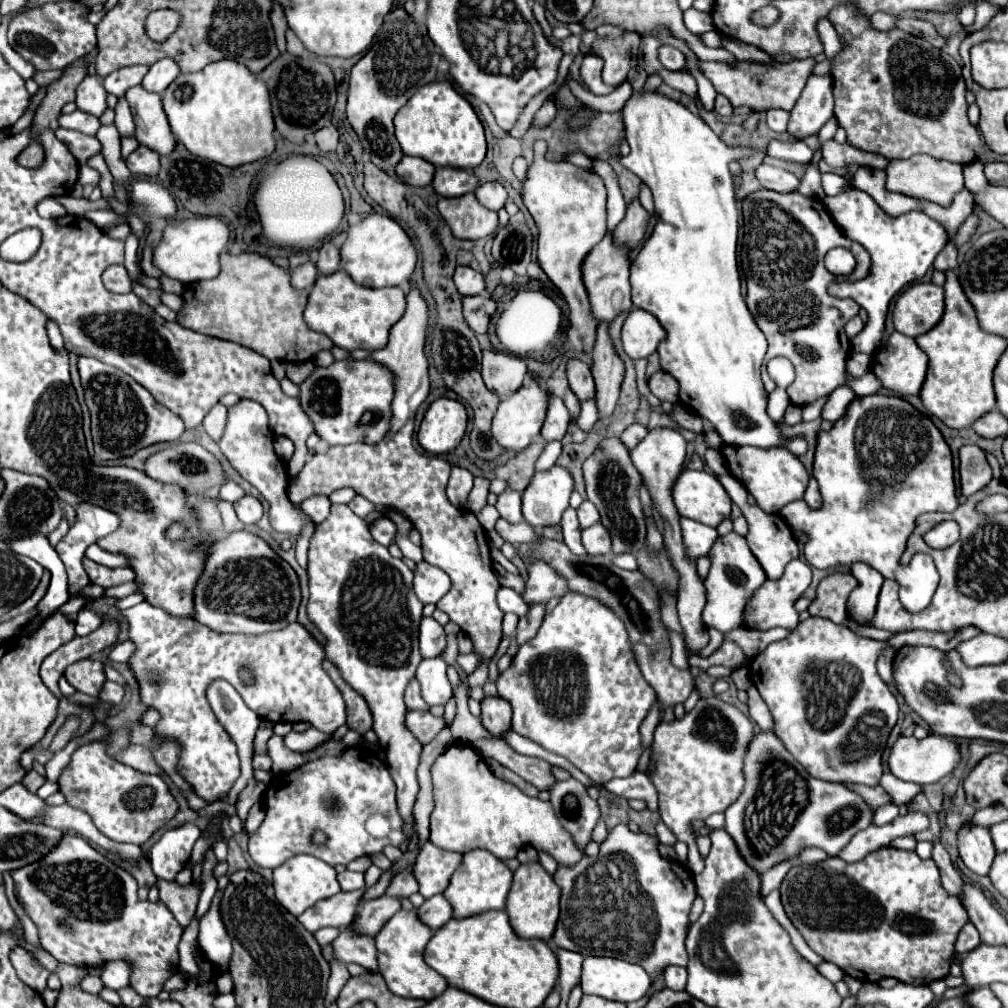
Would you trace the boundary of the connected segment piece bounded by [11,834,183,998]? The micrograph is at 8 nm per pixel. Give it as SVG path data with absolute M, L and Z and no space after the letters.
M67 834L59 842L59 848L55 848L41 860L41 866L19 868L11 872L11 876L15 880L17 902L25 908L39 930L39 942L59 962L77 966L99 966L101 962L109 960L125 960L135 972L135 980L131 980L133 990L145 998L159 996L163 984L173 976L175 968L179 966L177 944L181 940L183 928L175 924L171 912L167 912L167 908L163 908L163 904L159 902L139 900L135 878L131 876L131 872L97 852L81 836Z

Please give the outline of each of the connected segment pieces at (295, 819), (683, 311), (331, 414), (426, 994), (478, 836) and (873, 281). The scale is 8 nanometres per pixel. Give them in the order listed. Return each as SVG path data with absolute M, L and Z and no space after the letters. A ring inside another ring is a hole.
M365 746L345 748L341 756L321 756L313 762L307 762L285 776L273 778L267 786L265 798L265 820L255 834L249 836L249 856L261 868L277 868L285 860L297 854L311 854L325 860L331 866L347 866L355 858L371 856L381 852L387 844L399 846L403 842L401 820L395 804L395 782L389 776L385 762ZM321 830L327 840L323 846L313 842L313 834Z
M635 68L629 72L633 86L631 98L623 106L625 138L631 154L621 158L621 164L635 172L653 192L655 216L659 222L651 238L643 244L631 264L631 294L633 304L651 312L665 328L667 340L659 344L661 368L679 382L679 402L709 420L721 434L725 444L755 446L755 448L785 448L793 456L807 452L803 438L783 438L779 426L767 416L767 390L761 382L761 364L767 352L767 340L755 324L741 296L737 268L737 230L739 212L735 190L729 188L729 162L751 154L747 148L729 148L699 116L691 114L681 102L659 92L647 92L647 72Z
M339 360L327 368L317 368L301 386L301 404L315 424L319 434L329 444L353 444L381 442L391 428L391 400L395 396L395 374L375 360Z
M417 910L397 912L375 936L377 950L379 950L379 970L387 980L391 992L403 998L423 998L423 1000L433 1000L445 992L445 988L449 986L447 980L441 974L437 974L433 968L429 968L423 960L423 950L431 936L433 930L419 920Z
M453 742L445 748L445 752L435 760L433 768L433 794L435 794L435 810L431 812L431 842L439 848L445 848L441 844L477 844L473 848L483 848L493 852L497 858L515 858L519 848L525 844L531 844L535 850L545 850L551 854L559 864L577 864L583 858L583 852L577 848L573 836L561 826L557 820L551 802L541 802L539 798L525 796L517 786L497 778L491 774L483 758L463 742Z
M845 176L845 180L847 180L845 190L839 196L833 196L833 198L827 196L825 208L831 212L831 218L835 220L835 224L843 232L843 236L859 242L871 254L871 276L867 276L865 280L859 280L859 282L841 282L841 284L835 282L835 284L831 284L831 292L835 292L835 296L853 298L861 308L867 310L867 314L869 314L867 326L851 340L851 346L853 346L853 352L872 355L881 346L883 332L885 332L885 318L887 318L889 302L893 300L893 296L905 284L923 278L925 272L933 266L935 256L949 242L953 242L955 248L961 248L965 242L969 242L979 226L979 216L973 212L959 226L955 238L951 240L947 230L941 224L937 224L937 220L931 220L927 214L913 210L903 216L891 218L879 208L879 204L875 204L875 200L871 196L867 196L865 192L859 192L857 188L851 188L849 176Z

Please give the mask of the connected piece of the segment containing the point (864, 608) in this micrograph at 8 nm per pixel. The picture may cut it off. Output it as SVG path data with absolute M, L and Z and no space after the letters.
M853 564L851 574L857 578L859 584L847 600L849 618L859 624L871 624L877 608L877 596L885 578L879 576L879 572L875 572L873 568L867 568L867 564Z

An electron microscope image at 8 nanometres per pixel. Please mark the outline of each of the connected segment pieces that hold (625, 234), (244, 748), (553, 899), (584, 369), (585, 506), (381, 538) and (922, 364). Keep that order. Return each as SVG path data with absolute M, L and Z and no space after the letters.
M635 200L635 204L631 204L631 208L627 208L627 214L625 214L623 222L619 224L619 228L615 228L613 242L617 246L625 246L629 250L629 254L633 254L633 250L641 246L647 224L649 224L649 214L639 204L639 200Z
M215 680L215 682L211 684L211 688L207 690L207 700L209 700L209 704L211 704L211 708L213 708L215 716L217 716L217 720L223 724L223 728L229 732L229 736L235 740L235 744L237 744L237 748L239 748L239 756L241 756L241 776L239 776L239 780L235 782L235 786L231 788L231 792L229 792L229 796L227 796L227 804L235 804L235 802L237 802L237 796L241 794L241 790L243 790L243 788L249 784L249 780L253 778L253 766L251 766L251 760L253 760L253 738L255 738L255 732L257 732L261 720L259 720L259 716L255 716L255 712L251 712L251 710L243 704L241 696L235 692L235 688L231 688L229 682Z
M539 862L521 864L515 870L513 886L509 890L507 906L505 906L505 912L509 914L509 922L513 930L521 938L549 940L553 936L557 918L559 918L559 896L561 896L561 888L555 884L553 876Z
M569 360L567 364L567 378L573 394L579 398L579 402L591 400L595 396L595 384L591 380L591 370L587 364L579 360Z
M585 500L585 502L577 508L577 514L579 514L581 528L589 528L589 526L593 526L593 524L599 522L599 512L597 512L595 504L591 504L589 500Z
M383 516L383 520L379 520L379 524L375 524L375 528L371 528L371 536L373 536L379 544L383 544L383 546L393 544L395 532L397 532L397 528L395 528L395 524L393 524L387 516Z
M893 332L877 352L873 372L885 388L899 396L913 396L921 392L927 374L927 362L927 354L913 338Z

